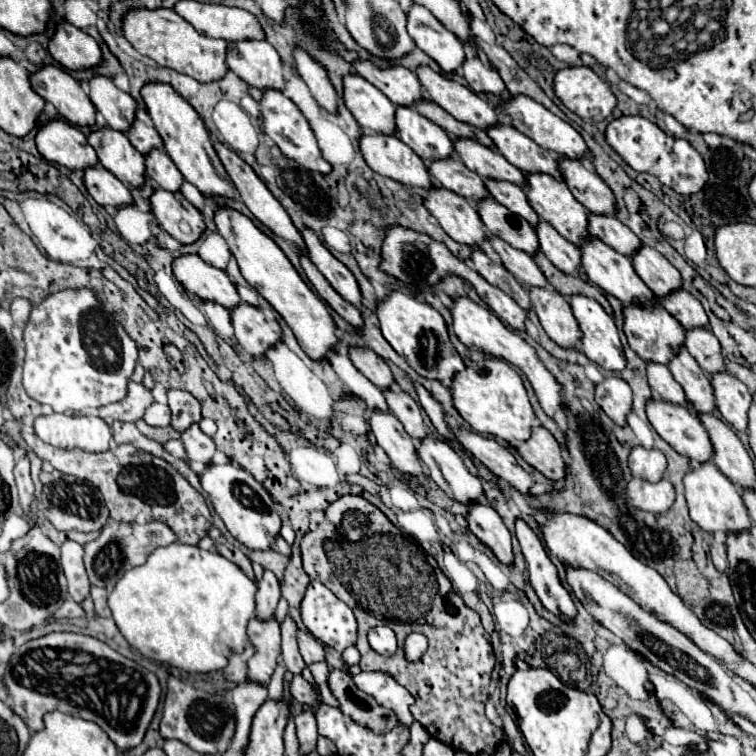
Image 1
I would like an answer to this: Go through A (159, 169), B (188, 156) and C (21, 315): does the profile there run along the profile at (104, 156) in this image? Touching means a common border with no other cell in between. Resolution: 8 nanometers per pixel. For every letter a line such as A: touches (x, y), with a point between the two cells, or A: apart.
A: touches (145, 168)
B: apart
C: apart

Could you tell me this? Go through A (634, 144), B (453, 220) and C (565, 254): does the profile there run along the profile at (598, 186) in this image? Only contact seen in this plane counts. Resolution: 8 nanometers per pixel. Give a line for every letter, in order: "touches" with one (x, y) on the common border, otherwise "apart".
A: apart
B: apart
C: apart

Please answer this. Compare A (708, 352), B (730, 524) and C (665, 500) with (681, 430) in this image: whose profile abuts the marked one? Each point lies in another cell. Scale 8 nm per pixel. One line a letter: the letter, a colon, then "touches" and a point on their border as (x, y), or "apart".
A: apart
B: touches (703, 462)
C: apart

